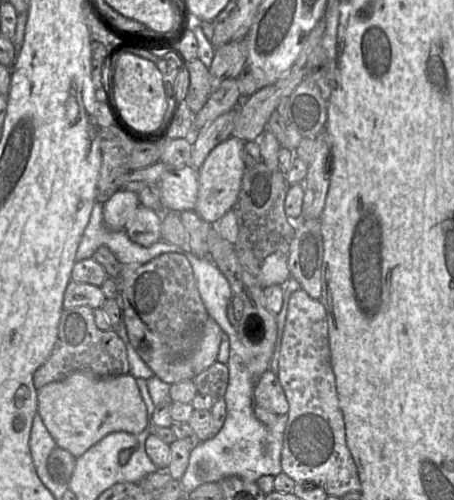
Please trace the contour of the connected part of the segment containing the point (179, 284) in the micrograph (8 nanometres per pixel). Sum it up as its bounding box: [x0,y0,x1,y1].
[119,253,210,383]

